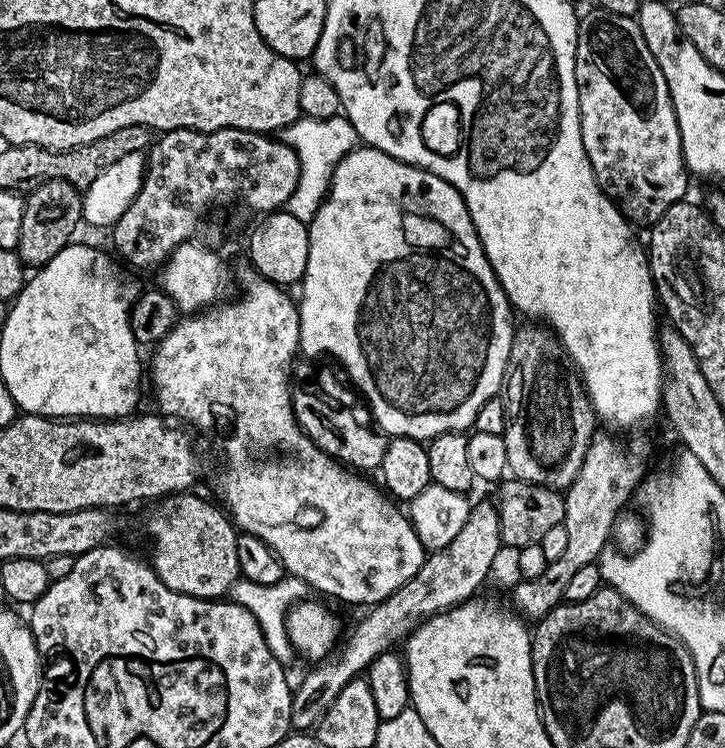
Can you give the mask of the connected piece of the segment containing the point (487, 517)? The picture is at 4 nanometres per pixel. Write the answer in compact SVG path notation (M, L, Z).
M488 500L476 502L472 507L466 524L458 532L454 541L450 542L450 546L444 547L440 551L429 553L410 582L404 583L390 598L373 605L367 611L369 613L355 626L348 640L346 638L343 641L343 644L345 644L344 646L342 644L339 649L339 652L341 652L338 660L332 656L321 661L318 665L312 667L314 669L303 678L300 686L299 684L297 685L293 695L291 710L292 728L300 732L313 729L317 721L324 716L325 711L332 704L334 698L337 697L339 690L346 686L346 682L357 679L381 652L389 651L395 645L393 644L394 642L400 639L400 641L403 641L413 629L419 627L429 616L455 608L459 604L467 603L477 593L475 591L487 578L500 552L500 548L503 549L503 546L499 507L493 501L492 503Z

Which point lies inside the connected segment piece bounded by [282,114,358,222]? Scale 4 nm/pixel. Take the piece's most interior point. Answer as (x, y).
(319, 144)

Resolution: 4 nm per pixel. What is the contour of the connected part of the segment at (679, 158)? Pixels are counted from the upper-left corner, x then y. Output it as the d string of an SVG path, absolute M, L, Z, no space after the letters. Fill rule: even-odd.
M603 10L588 12L579 17L580 29L578 30L578 42L576 43L576 85L578 86L578 106L580 107L580 129L582 130L582 146L586 150L586 158L590 158L590 166L594 170L594 178L598 186L605 194L612 199L616 209L622 213L633 225L645 224L651 226L655 224L670 206L674 206L678 201L685 199L690 181L690 173L684 167L684 155L682 154L682 138L678 130L678 118L674 114L674 106L670 98L670 90L658 62L654 62L654 54L650 54L650 46L646 46L646 38L642 38L642 30L639 23L631 16L622 14L610 14Z

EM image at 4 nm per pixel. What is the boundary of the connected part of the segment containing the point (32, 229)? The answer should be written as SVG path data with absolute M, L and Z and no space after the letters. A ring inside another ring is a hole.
M51 180L27 193L22 210L22 230L18 234L14 252L29 269L44 267L54 254L73 243L76 227L81 227L84 201L81 193L70 182Z

